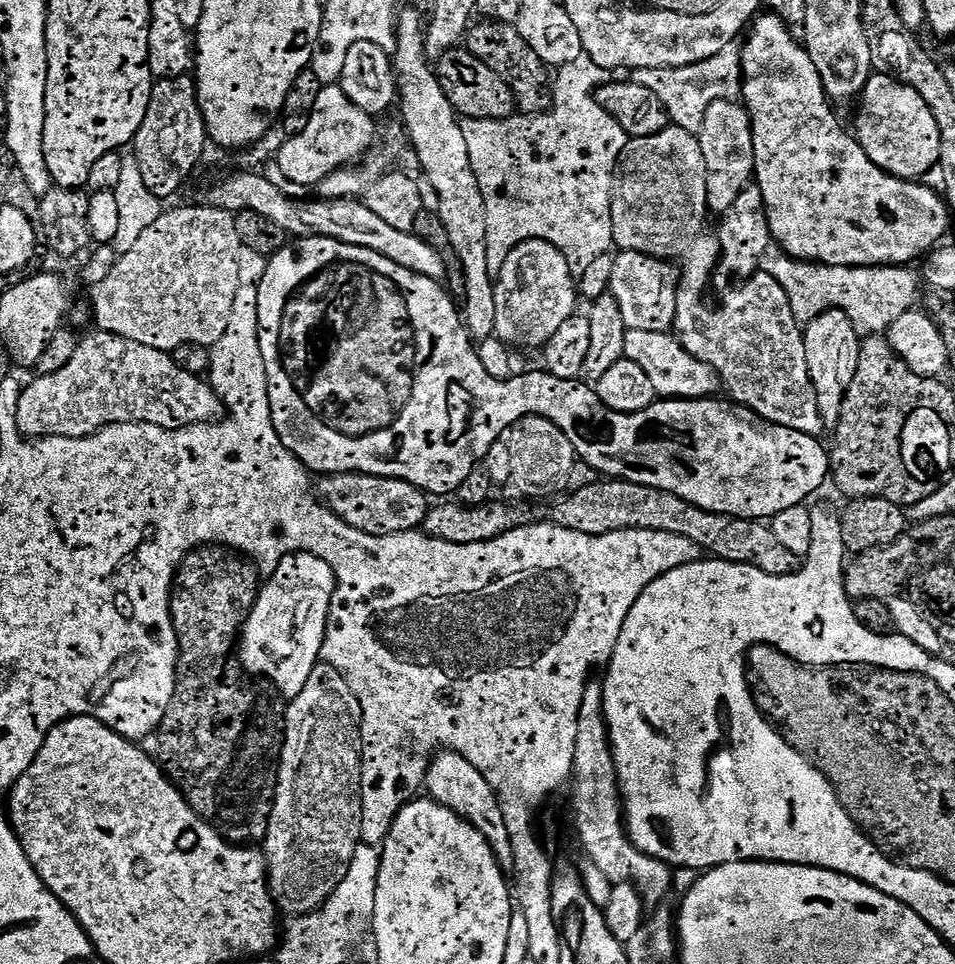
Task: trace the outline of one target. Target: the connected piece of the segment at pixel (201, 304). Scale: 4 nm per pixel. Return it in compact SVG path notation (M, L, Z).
M209 204L165 209L158 221L138 238L133 249L117 257L106 279L96 286L97 329L166 353L186 343L211 348L221 340L230 324L244 248L235 213Z

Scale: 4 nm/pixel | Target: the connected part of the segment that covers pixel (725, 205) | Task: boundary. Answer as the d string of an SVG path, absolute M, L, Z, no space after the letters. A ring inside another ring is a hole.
M735 99L713 101L699 121L698 135L708 171L709 209L725 214L750 187L756 175L756 137L749 109Z

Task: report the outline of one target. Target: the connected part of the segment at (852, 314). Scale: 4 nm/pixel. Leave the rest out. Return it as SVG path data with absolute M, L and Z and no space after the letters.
M769 254L762 261L763 271L772 275L786 290L786 298L790 298L790 306L794 310L794 318L802 326L807 326L823 312L836 309L844 311L854 330L861 337L867 338L873 334L887 333L888 328L902 314L913 311L917 307L916 299L920 296L922 276L919 271L911 272L908 266L881 266L879 268L847 268L846 266L830 266L829 264L814 264L806 260L795 260L787 254Z

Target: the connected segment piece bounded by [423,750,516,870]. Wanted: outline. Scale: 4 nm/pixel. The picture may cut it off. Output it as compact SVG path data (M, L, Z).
M441 751L433 756L432 763L428 765L428 774L424 777L423 787L428 788L427 795L436 800L442 806L454 810L468 823L486 838L486 842L492 847L492 853L496 861L505 870L515 869L516 862L514 850L510 842L510 830L506 828L506 818L502 814L502 806L498 802L495 790L486 782L486 778L470 762L457 755L456 752Z

